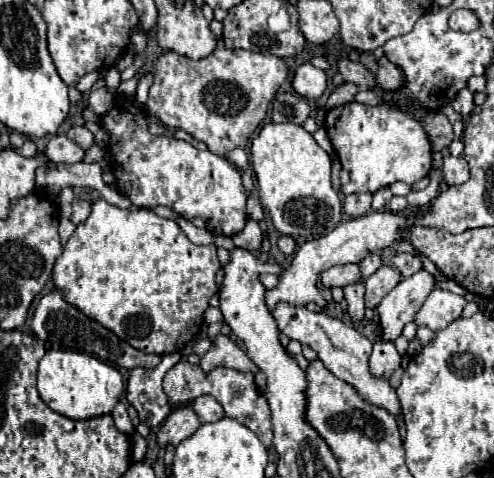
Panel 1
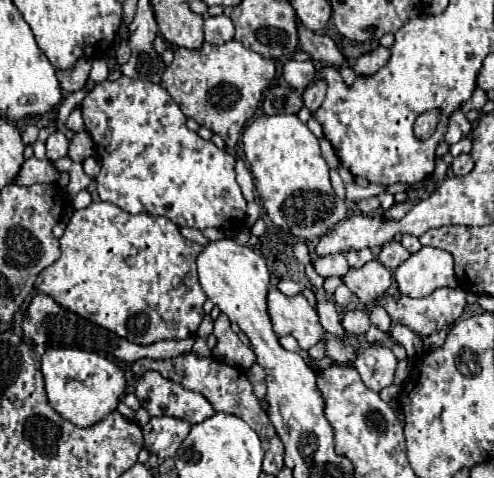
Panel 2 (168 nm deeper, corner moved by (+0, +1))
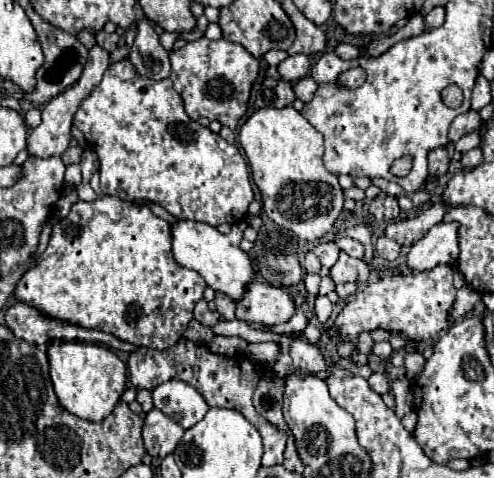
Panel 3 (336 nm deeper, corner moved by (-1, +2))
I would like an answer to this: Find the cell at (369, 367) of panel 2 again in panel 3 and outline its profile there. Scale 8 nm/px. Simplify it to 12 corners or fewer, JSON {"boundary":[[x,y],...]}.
{"boundary":[[374,372],[368,384],[374,392],[386,394],[390,390],[388,376]]}

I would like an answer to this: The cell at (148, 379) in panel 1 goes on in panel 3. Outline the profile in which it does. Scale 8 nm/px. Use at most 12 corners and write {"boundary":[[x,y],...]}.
{"boundary":[[182,380],[152,390],[154,406],[184,430],[210,408]]}

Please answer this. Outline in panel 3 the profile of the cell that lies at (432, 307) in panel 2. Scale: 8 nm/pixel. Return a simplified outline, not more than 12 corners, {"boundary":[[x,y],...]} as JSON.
{"boundary":[[450,264],[388,274],[344,304],[336,350],[376,328],[430,340],[450,326]]}

